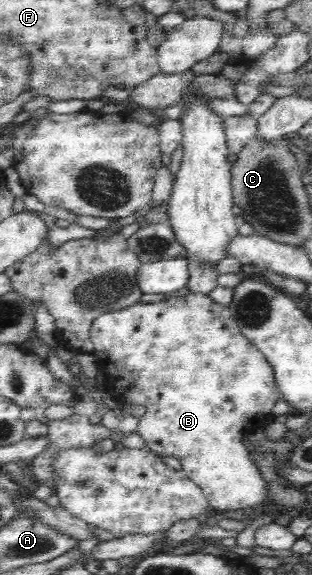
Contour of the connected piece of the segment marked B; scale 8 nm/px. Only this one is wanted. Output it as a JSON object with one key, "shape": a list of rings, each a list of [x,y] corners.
{"shape":[[[192,291],[162,302],[138,302],[97,316],[90,328],[90,340],[97,368],[104,374],[108,390],[125,407],[138,404],[146,408],[136,432],[149,450],[180,462],[182,472],[202,489],[210,513],[252,508],[265,498],[268,500],[265,481],[250,460],[242,437],[244,428],[252,424],[261,426],[273,416],[279,390],[271,365],[242,334],[229,307],[216,304],[209,294]]]}

